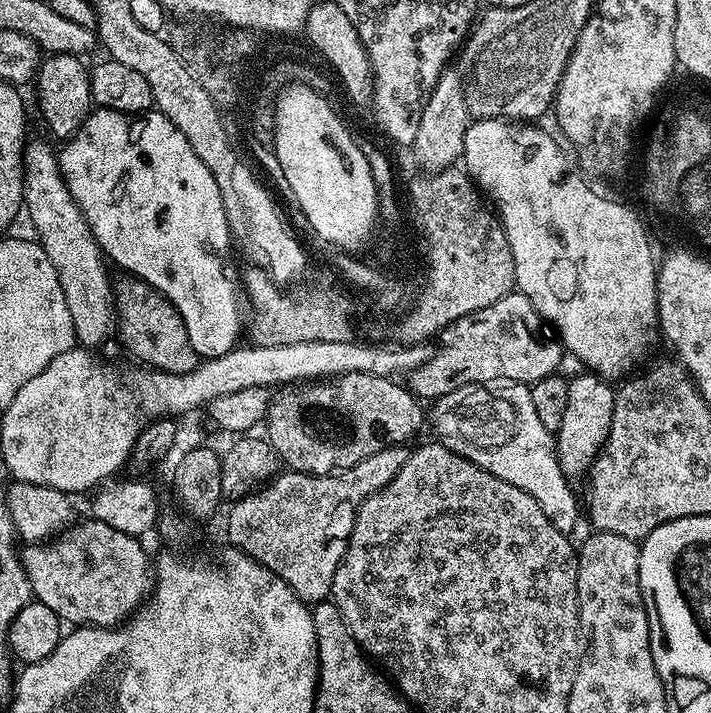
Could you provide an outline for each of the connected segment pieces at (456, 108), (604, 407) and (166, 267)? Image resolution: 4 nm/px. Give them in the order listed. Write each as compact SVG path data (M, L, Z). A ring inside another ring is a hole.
M449 66L438 78L434 90L428 99L428 105L418 124L418 134L414 151L421 169L428 172L441 172L443 168L451 168L463 157L464 139L470 123L466 94L464 93L464 78L455 67Z
M584 370L581 373L581 376L568 380L566 411L562 417L562 426L554 433L556 457L569 478L583 477L591 472L592 463L608 441L612 416L616 412L617 389L595 372Z
M97 107L88 115L82 131L67 141L58 155L66 186L74 202L78 202L100 251L113 265L125 268L129 277L145 280L179 310L197 357L212 360L237 347L241 343L240 331L246 328L242 284L237 277L224 276L224 259L228 247L233 247L234 237L228 228L222 194L218 194L218 182L214 182L214 174L206 170L202 158L194 154L182 130L155 110L137 118Z

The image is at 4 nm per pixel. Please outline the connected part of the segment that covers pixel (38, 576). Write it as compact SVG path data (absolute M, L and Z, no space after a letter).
M88 518L84 528L68 535L61 535L55 543L32 542L23 549L24 569L30 578L33 597L50 606L50 610L54 610L54 614L58 614L68 626L114 628L128 617L135 616L154 591L154 560L140 545L143 543L137 537L122 534L122 530L114 530L114 526L106 526L106 522L95 518Z

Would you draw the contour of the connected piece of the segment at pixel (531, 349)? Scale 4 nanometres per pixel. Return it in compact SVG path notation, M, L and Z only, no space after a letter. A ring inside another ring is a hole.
M513 290L510 294L498 298L494 306L486 306L474 314L458 318L444 329L442 339L444 341L441 342L440 349L438 346L433 351L428 363L410 376L410 388L417 397L439 398L452 392L460 392L469 386L492 386L497 382L531 386L536 381L553 375L559 369L556 367L559 366L560 359L566 356L565 349L554 335L553 329L546 326L546 321L532 309L530 298L526 298L526 294L519 290Z

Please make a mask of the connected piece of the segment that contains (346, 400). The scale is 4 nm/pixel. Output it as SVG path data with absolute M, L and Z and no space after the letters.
M352 372L349 376L341 376L339 378L329 379L327 382L312 382L307 385L308 392L300 392L304 390L286 390L282 396L276 400L273 399L268 406L268 415L266 417L266 425L268 424L268 433L266 439L276 452L276 455L291 471L294 472L309 472L311 476L326 476L335 473L337 470L351 468L360 460L364 460L368 456L378 454L378 450L386 450L397 446L407 445L408 439L415 434L420 428L420 423L425 423L426 412L420 409L421 401L407 387L404 388L395 379L386 377L376 377L374 374L358 374Z

